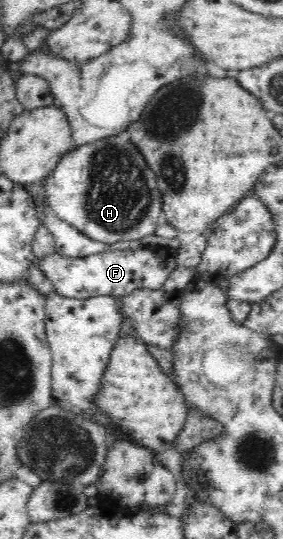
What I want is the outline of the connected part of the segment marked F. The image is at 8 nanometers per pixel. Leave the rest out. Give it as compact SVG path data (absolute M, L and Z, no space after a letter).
M118 247L85 258L69 258L55 253L39 260L39 267L53 284L53 291L66 298L87 299L97 295L122 297L138 289L162 289L177 266L178 248L142 247L133 251Z

